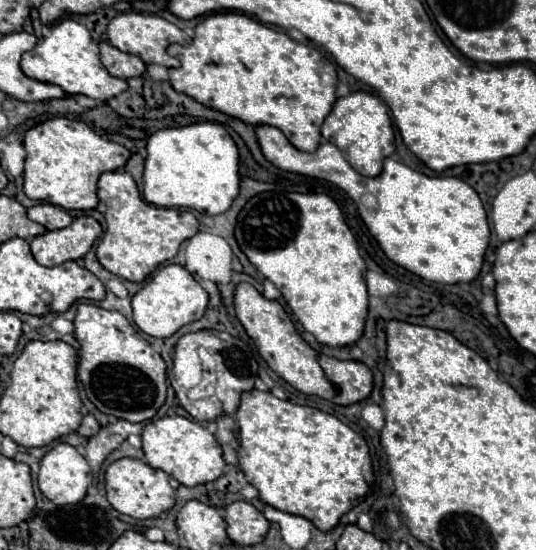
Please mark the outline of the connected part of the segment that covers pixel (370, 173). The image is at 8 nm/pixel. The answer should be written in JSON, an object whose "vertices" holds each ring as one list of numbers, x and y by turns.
{"vertices":[[350,93,336,101,330,115,324,119,322,137,334,143,346,157,346,161,364,177,376,177,382,171,382,161,394,153,394,127,388,115,388,107,382,99,370,93]]}

